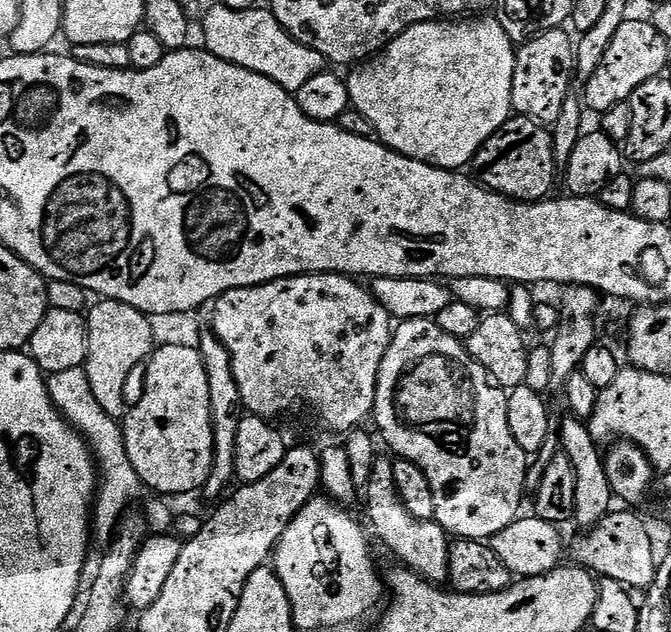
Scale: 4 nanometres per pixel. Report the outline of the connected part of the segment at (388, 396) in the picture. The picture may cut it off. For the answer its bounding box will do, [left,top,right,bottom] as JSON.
[374,319,530,542]

